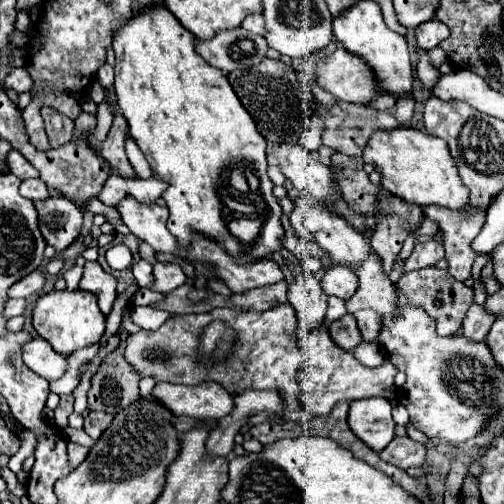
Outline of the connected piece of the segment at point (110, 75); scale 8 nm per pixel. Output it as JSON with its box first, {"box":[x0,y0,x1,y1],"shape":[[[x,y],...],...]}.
{"box":[96,64,114,88],"shape":[[[110,64],[100,66],[100,70],[96,72],[96,78],[98,78],[98,82],[100,82],[104,88],[112,86],[112,84],[114,84],[114,70],[112,70],[112,66],[110,66]]]}

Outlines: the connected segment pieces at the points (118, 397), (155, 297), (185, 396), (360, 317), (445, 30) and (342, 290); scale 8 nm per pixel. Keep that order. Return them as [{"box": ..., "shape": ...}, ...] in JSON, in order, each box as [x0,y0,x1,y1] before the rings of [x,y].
[{"box":[88,342,140,416],"shape":[[[124,342],[104,358],[98,372],[92,376],[88,390],[88,410],[102,410],[116,416],[138,398],[140,376],[124,360]]]},{"box":[132,288,164,306],"shape":[[[140,288],[140,290],[134,294],[134,298],[132,298],[132,306],[148,306],[148,304],[158,302],[158,300],[162,300],[162,298],[164,298],[162,294],[152,292],[150,288]]]},{"box":[152,382,232,420],"shape":[[[202,382],[196,386],[156,384],[152,400],[158,400],[174,416],[194,416],[218,420],[232,410],[232,396],[218,382]]]},{"box":[354,310,382,342],"shape":[[[358,310],[354,312],[354,318],[358,320],[358,330],[362,334],[364,342],[378,342],[378,334],[380,334],[380,324],[382,324],[382,316],[376,310]]]},{"box":[416,20,450,50],"shape":[[[428,20],[416,28],[416,40],[422,50],[436,48],[448,36],[450,36],[450,28],[444,26],[440,20]]]},{"box":[322,266,358,300],"shape":[[[334,266],[326,270],[322,278],[322,290],[328,296],[338,296],[342,300],[348,300],[358,290],[358,276],[348,266]]]}]

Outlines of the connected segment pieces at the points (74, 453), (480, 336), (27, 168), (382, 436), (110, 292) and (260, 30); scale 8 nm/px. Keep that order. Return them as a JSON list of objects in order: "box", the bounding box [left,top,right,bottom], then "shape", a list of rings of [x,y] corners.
[{"box":[68,442,88,468],"shape":[[[68,442],[68,460],[70,460],[70,466],[72,468],[76,468],[86,458],[86,454],[88,454],[88,448]]]},{"box":[462,304,496,342],"shape":[[[472,304],[466,318],[464,318],[464,324],[462,324],[462,330],[464,330],[464,336],[470,340],[470,342],[482,342],[492,326],[496,318],[492,314],[488,314],[484,310],[484,306],[476,306]]]},{"box":[8,150,40,180],"shape":[[[10,150],[8,152],[8,166],[10,166],[10,172],[12,174],[16,174],[20,180],[26,180],[26,178],[38,178],[40,174],[38,174],[38,170],[18,152],[18,150]]]},{"box":[348,398,394,452],"shape":[[[386,398],[354,400],[348,412],[350,430],[374,452],[382,452],[394,438],[392,406]]]},{"box":[80,262,116,316],"shape":[[[86,262],[84,276],[80,280],[80,290],[88,290],[96,294],[100,310],[104,316],[110,314],[112,302],[116,298],[116,278],[102,270],[98,262]]]},{"box":[242,14,264,34],"shape":[[[248,14],[242,22],[242,26],[250,32],[256,32],[256,34],[264,34],[264,16],[262,14]]]}]

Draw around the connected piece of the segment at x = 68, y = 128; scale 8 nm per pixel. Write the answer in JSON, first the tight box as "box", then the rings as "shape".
{"box":[42,108,74,148],"shape":[[[42,108],[42,118],[44,118],[44,126],[46,126],[46,134],[48,134],[48,142],[52,148],[58,148],[62,144],[66,144],[72,138],[72,130],[74,130],[74,122],[62,114],[58,114],[52,108]]]}

